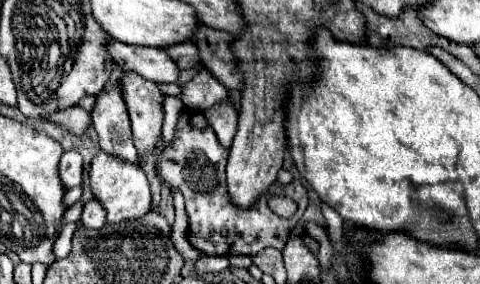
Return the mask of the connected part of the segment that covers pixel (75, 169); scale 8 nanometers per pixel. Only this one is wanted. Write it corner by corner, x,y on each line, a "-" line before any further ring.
74,151
64,153
60,157
58,173
60,173
60,181
66,189
78,187
82,183
82,155
78,155

